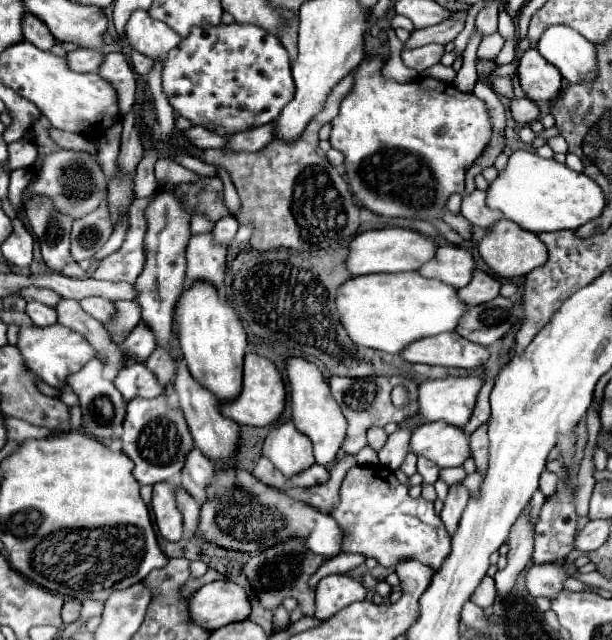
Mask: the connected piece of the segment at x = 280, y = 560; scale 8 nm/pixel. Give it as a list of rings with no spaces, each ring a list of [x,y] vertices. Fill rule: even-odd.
[[[294,537],[294,539],[286,539],[274,547],[260,551],[258,555],[252,555],[250,561],[244,565],[244,575],[250,581],[250,587],[254,589],[256,597],[264,609],[276,611],[286,597],[294,597],[302,609],[302,615],[314,615],[316,597],[314,597],[314,589],[310,587],[308,581],[320,569],[322,563],[324,563],[322,555],[312,553],[306,547],[304,539]]]

